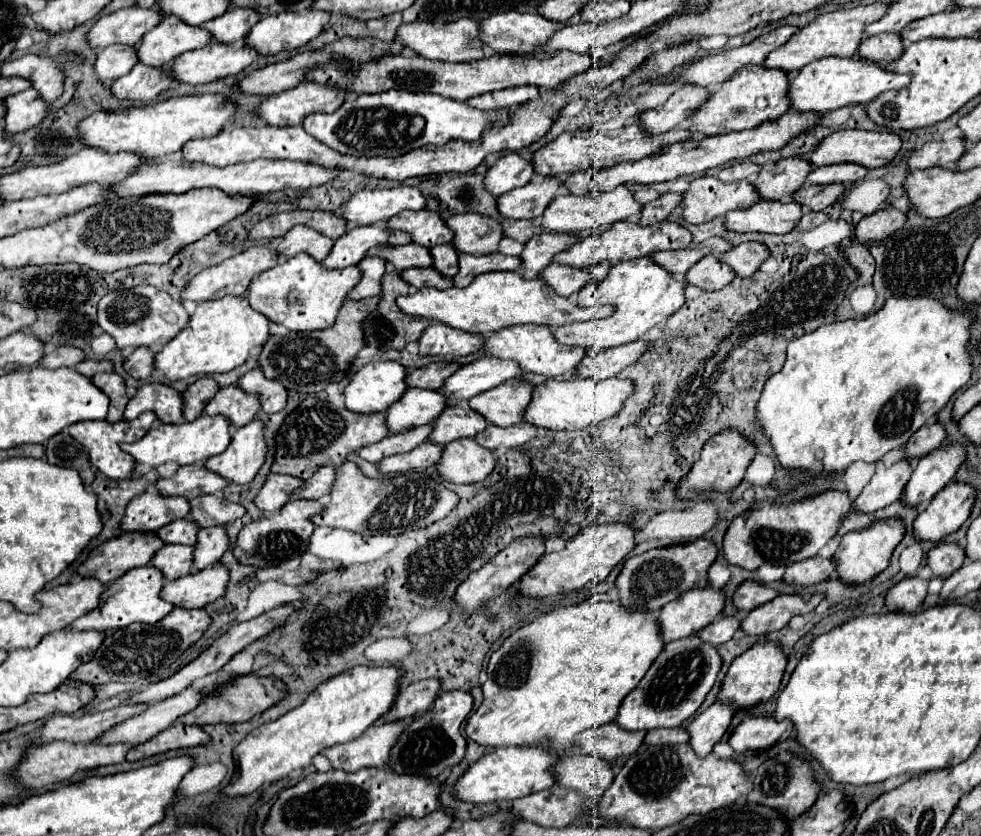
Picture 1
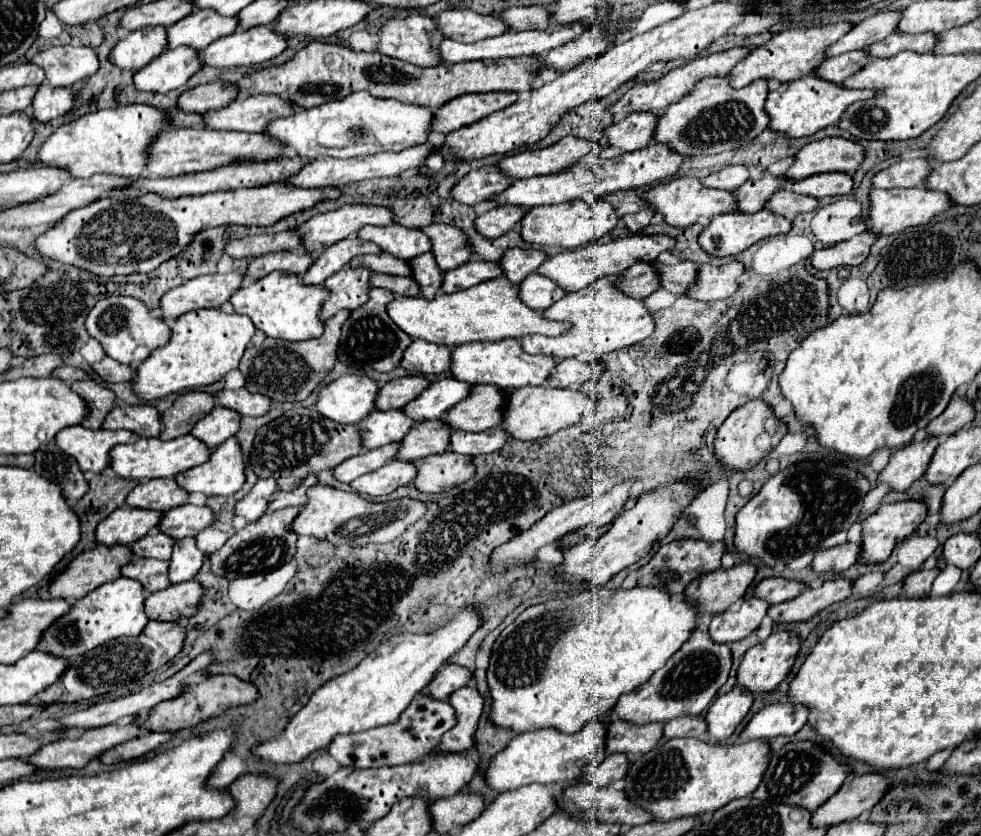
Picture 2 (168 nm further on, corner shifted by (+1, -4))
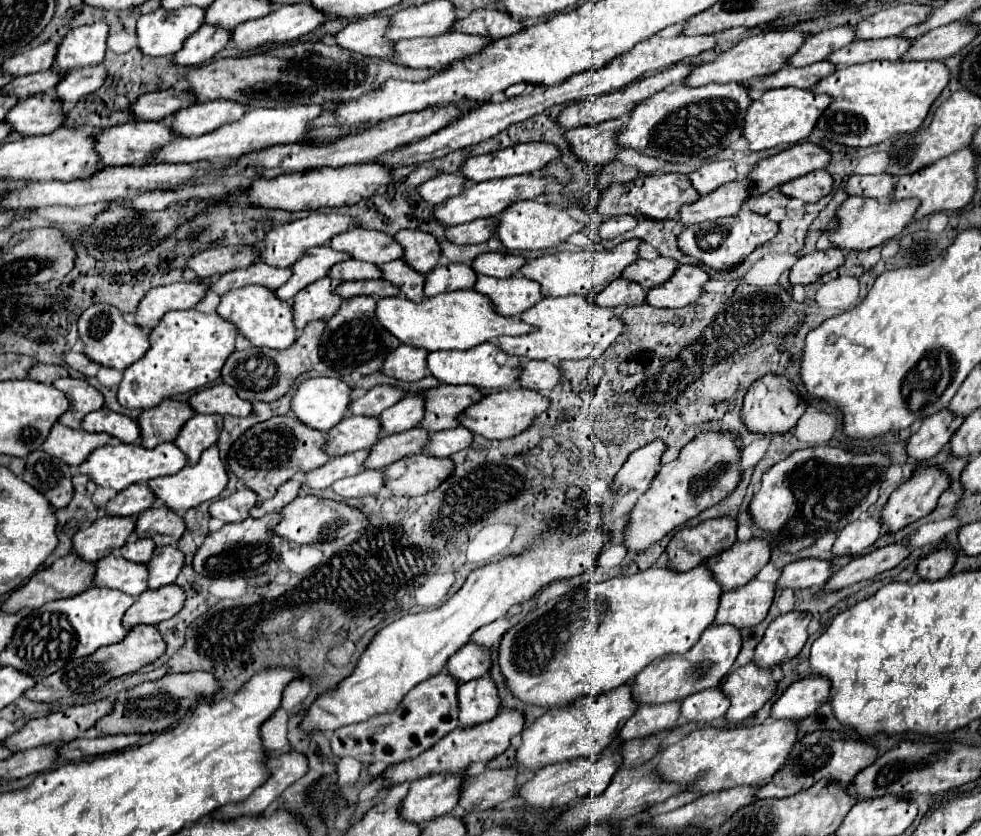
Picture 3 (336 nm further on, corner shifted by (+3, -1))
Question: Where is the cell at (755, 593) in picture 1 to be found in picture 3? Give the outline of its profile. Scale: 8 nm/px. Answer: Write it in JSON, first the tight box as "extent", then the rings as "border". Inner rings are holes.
{"extent":[777,558,833,588],"border":[[[803,558],[791,562],[783,568],[777,586],[783,588],[809,588],[809,586],[823,586],[831,578],[833,564],[827,560],[817,558]]]}

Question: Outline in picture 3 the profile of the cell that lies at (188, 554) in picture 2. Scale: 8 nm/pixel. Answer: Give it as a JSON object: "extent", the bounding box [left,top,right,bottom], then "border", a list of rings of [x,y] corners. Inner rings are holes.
{"extent":[147,544,183,590],"border":[[[173,544],[155,548],[153,558],[147,562],[149,588],[157,590],[165,584],[173,584],[181,566],[183,566],[183,554]]]}

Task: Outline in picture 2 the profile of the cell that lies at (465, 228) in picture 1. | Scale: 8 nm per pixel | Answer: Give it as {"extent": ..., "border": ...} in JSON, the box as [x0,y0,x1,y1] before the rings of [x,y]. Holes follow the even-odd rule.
{"extent":[423,223,473,271],"border":[[[431,223],[423,227],[423,231],[429,235],[433,243],[433,255],[441,271],[455,269],[473,257],[471,245],[467,245],[467,235],[455,229],[455,225]]]}

